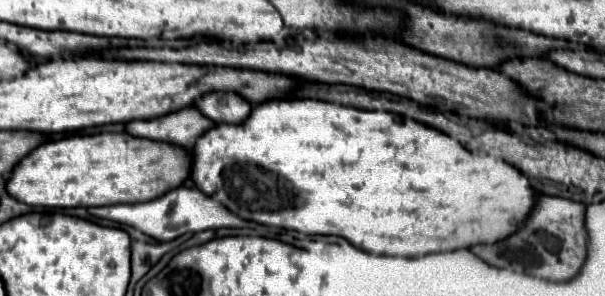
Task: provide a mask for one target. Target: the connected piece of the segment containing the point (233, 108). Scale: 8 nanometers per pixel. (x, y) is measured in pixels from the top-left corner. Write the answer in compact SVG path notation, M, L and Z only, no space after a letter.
M207 92L199 100L195 100L193 106L217 124L219 122L239 124L251 112L251 104L237 92Z

